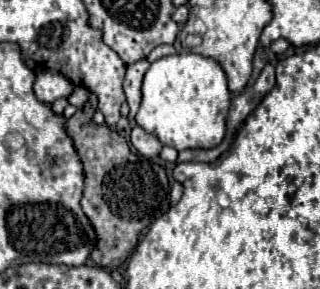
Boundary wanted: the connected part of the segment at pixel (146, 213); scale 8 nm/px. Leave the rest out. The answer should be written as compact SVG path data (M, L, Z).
M90 93L82 109L66 119L66 129L74 139L76 151L84 163L84 197L82 209L92 221L98 243L92 251L92 261L106 269L118 269L132 255L142 231L150 225L160 211L170 207L170 185L166 169L152 163L148 157L134 153L124 137L108 125L96 125L92 121L98 99Z

